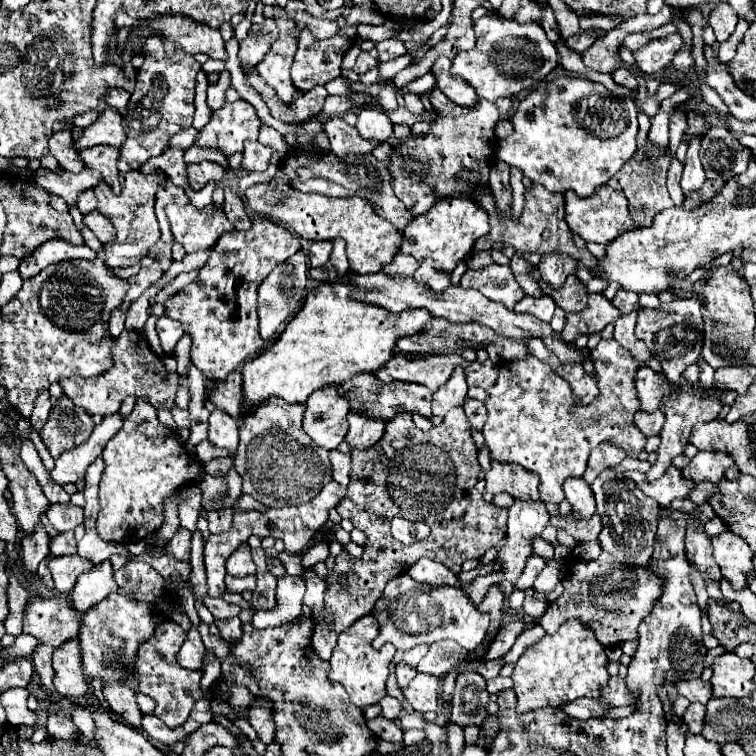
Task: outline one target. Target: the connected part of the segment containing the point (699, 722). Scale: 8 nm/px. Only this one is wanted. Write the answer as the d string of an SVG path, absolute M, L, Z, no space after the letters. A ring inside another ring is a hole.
M689 704L687 712L683 714L685 722L689 724L689 732L693 734L701 734L703 726L705 726L705 706L703 704Z

